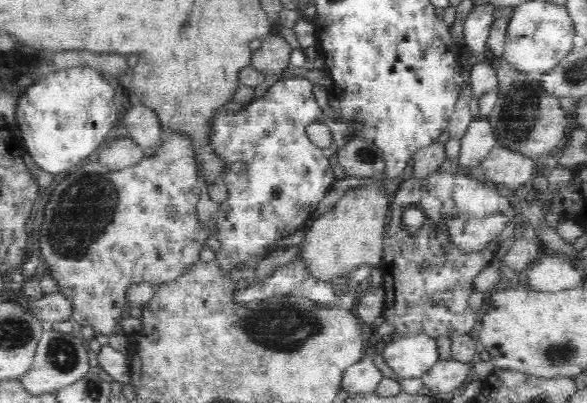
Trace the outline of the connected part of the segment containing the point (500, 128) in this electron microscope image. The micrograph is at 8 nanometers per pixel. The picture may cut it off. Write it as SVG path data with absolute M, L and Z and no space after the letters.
M505 58L491 60L497 72L499 97L488 121L496 136L496 148L506 148L534 159L557 150L569 126L570 113L563 111L559 97L543 89L540 75L515 69Z

